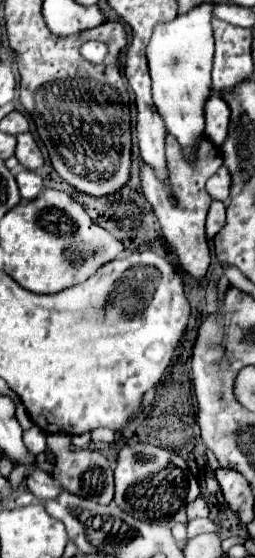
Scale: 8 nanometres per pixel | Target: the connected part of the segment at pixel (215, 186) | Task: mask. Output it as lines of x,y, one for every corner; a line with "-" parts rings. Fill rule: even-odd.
224,165
208,179
206,191
216,201
228,201
228,197
230,197
230,177
228,177
228,169
224,169

